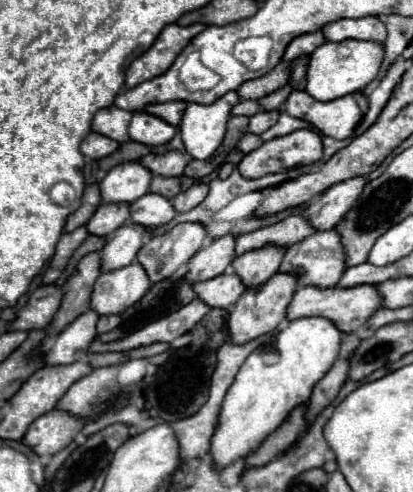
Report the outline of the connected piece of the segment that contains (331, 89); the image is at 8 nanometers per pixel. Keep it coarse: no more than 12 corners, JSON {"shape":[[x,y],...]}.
{"shape":[[326,41],[310,57],[306,91],[332,101],[378,75],[382,43]]}

